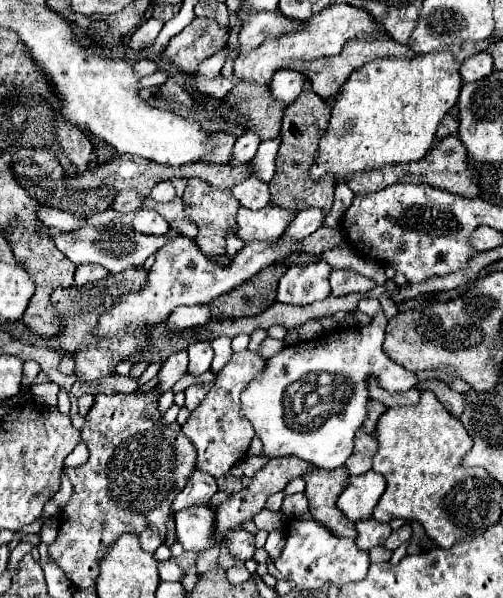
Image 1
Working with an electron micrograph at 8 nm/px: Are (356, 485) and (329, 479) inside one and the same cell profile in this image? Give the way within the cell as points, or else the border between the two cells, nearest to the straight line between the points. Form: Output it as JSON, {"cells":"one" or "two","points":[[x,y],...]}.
{"cells":"two","points":[[350,475],[337,502],[338,507],[350,519],[353,519],[355,523]]}

